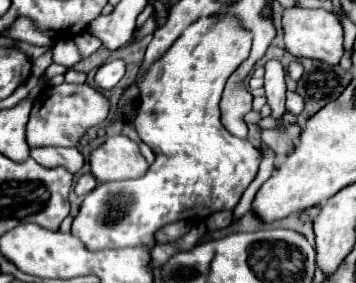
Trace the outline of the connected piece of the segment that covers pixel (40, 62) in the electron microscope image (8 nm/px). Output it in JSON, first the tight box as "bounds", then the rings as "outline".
{"bounds":[32,50,53,77],"outline":[[[49,50],[41,57],[32,62],[32,75],[40,77],[45,73],[45,70],[53,63],[52,51]]]}

